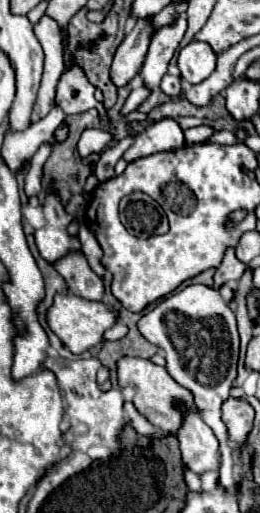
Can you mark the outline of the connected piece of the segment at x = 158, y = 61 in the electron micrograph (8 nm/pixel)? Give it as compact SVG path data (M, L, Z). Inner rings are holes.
M178 18L174 26L164 26L160 32L154 34L144 66L140 70L142 84L150 92L154 92L154 88L160 86L160 80L166 74L168 62L174 56L174 50L178 48L184 32L186 32L186 18Z

